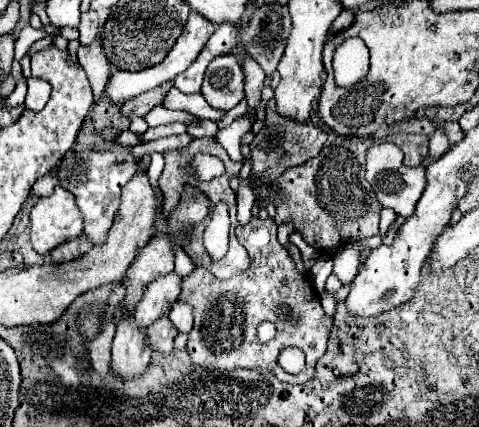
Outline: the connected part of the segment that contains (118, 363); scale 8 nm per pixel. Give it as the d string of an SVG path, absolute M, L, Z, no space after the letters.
M130 316L120 320L114 342L112 342L112 362L110 368L118 378L138 378L146 372L150 364L152 350L144 346L146 334L136 328Z

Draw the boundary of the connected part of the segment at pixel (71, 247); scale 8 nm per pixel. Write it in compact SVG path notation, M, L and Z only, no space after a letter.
M82 234L82 236L74 238L74 240L68 240L68 242L64 242L62 246L54 248L54 250L48 254L48 260L50 260L52 264L64 264L66 260L78 260L78 258L82 258L90 248L92 248L92 246L90 246L90 240Z

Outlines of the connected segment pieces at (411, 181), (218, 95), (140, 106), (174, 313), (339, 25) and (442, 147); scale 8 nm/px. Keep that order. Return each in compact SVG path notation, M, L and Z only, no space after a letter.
M388 142L374 144L368 148L366 156L366 180L372 184L376 198L384 208L392 208L398 216L408 218L412 216L412 210L416 208L416 202L420 200L426 178L424 178L424 168L406 168L402 166L402 152Z
M232 54L214 58L204 74L202 96L216 110L230 110L244 98L244 74Z
M166 82L166 84L158 86L156 90L150 90L150 92L146 92L146 94L142 94L142 96L136 96L136 98L128 100L128 102L120 108L122 116L126 116L126 118L130 118L130 120L134 120L134 118L144 118L154 106L162 104L162 100L164 100L164 96L166 96L166 92L168 92L170 86L172 86L172 84Z
M174 304L170 310L170 322L178 332L190 332L192 328L192 310L188 308L188 304Z
M342 10L340 12L340 16L332 22L332 28L330 28L330 32L340 32L340 30L344 30L344 28L348 28L350 24L352 24L352 20L354 20L354 14L352 12L348 12L348 10Z
M437 129L430 137L429 142L429 153L432 160L438 160L438 158L448 150L448 148L450 148L450 144L447 137L444 135L443 130Z

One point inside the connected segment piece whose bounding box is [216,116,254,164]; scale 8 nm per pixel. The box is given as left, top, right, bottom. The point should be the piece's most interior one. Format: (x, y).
(230, 137)

